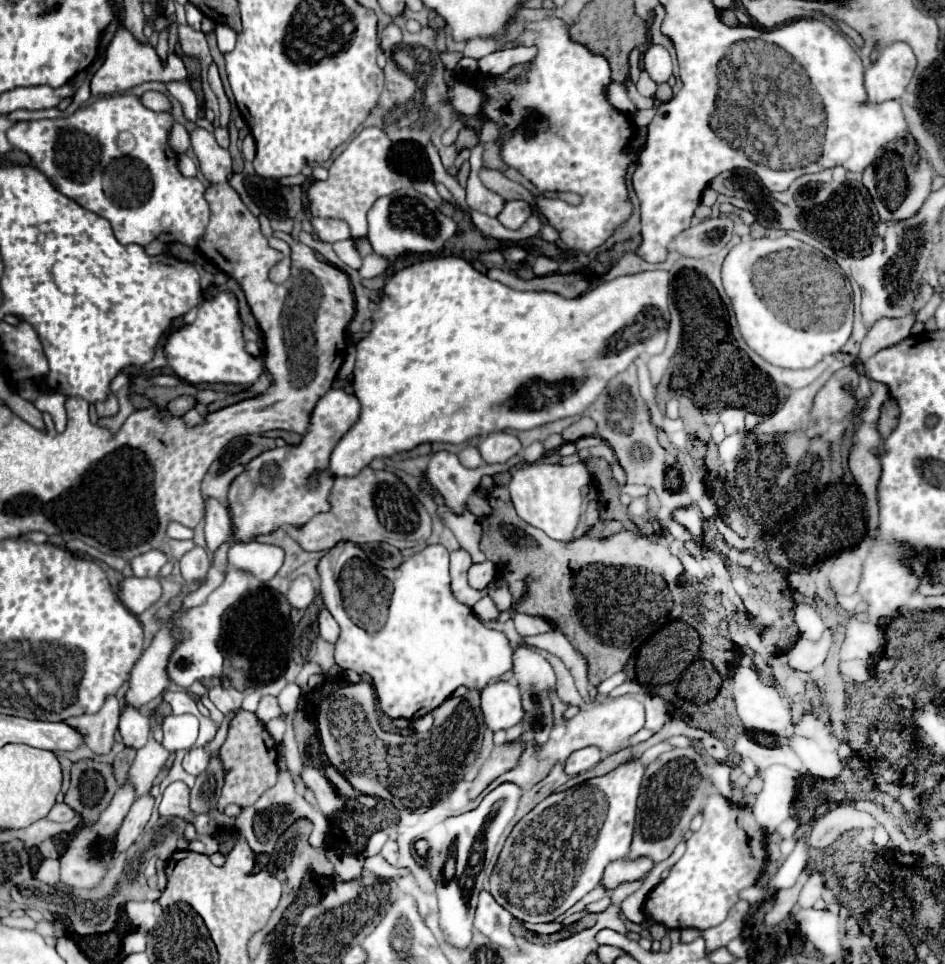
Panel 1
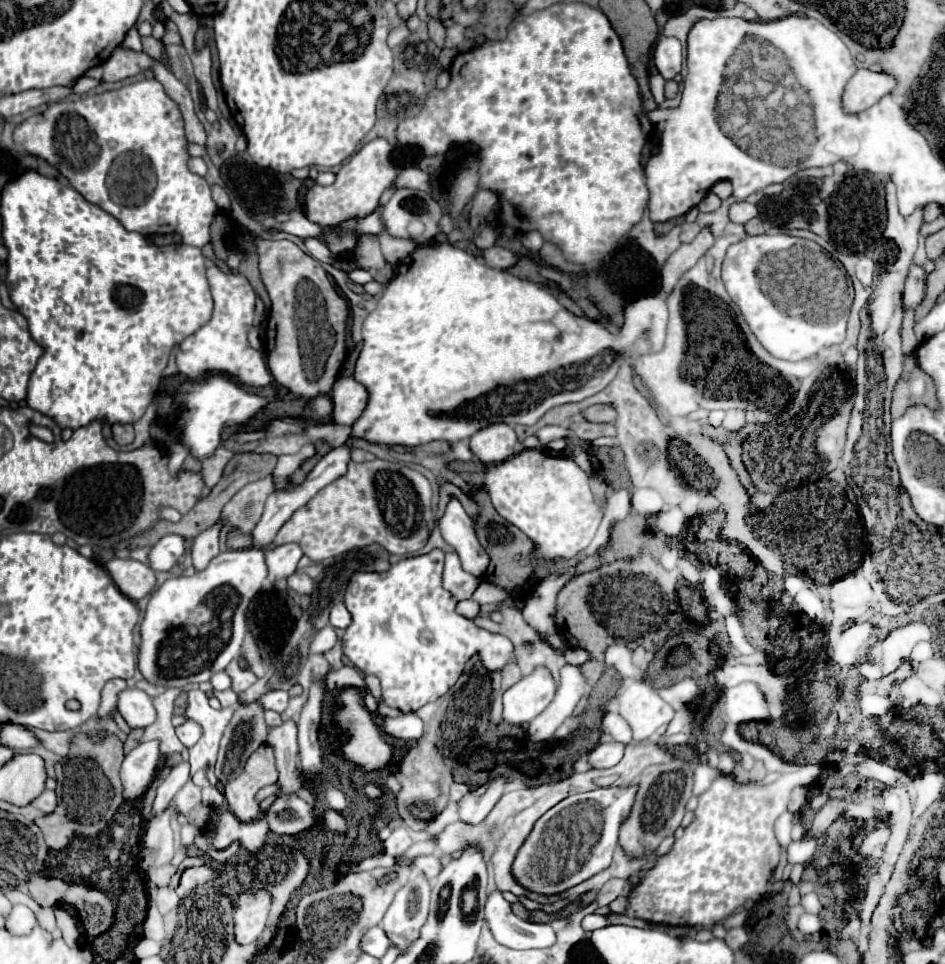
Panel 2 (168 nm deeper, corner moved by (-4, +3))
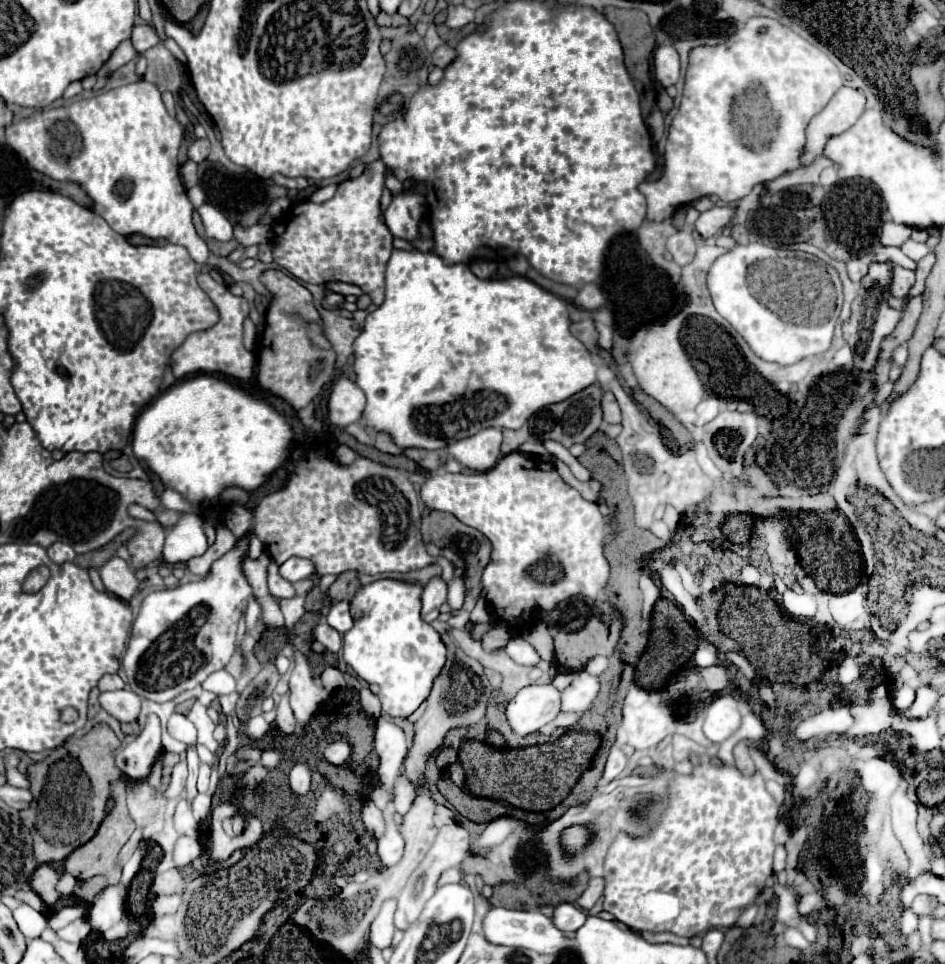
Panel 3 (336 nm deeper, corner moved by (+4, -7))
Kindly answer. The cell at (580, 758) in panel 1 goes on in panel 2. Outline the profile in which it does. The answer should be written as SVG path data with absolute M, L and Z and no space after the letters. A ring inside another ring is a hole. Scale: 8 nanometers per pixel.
M608 742L608 744L598 744L590 754L588 760L594 768L612 768L616 766L622 756L624 756L624 744L620 742Z

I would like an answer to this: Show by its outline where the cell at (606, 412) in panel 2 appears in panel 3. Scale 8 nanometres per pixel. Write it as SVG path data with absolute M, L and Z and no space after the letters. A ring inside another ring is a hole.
M612 394L602 396L602 412L604 412L604 422L620 424L620 408L618 408L618 402L614 400Z

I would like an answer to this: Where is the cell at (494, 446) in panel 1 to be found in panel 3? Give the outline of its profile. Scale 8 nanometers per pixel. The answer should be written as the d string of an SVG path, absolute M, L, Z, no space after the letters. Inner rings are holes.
M484 428L470 438L458 440L448 450L450 456L454 456L460 464L468 466L470 470L486 472L494 468L496 462L502 458L500 446L502 446L502 430Z

